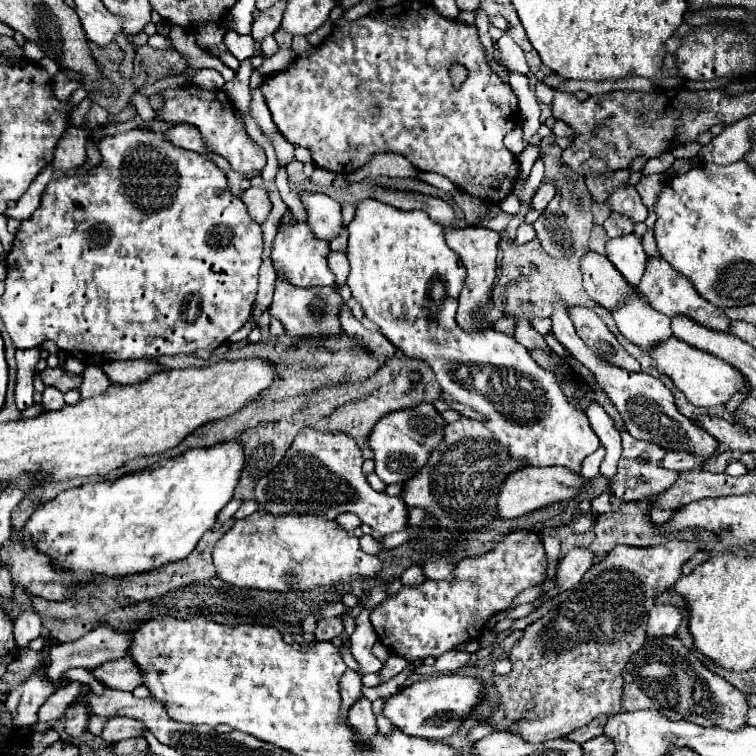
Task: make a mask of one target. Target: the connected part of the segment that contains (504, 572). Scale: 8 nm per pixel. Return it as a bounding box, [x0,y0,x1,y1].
[370,529,548,663]

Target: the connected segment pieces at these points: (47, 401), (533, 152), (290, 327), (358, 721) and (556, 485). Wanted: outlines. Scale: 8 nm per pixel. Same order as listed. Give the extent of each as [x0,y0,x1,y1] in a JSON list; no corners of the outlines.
[[42,387,64,411],[518,145,538,181],[270,277,342,337],[348,697,378,741],[496,467,586,519]]

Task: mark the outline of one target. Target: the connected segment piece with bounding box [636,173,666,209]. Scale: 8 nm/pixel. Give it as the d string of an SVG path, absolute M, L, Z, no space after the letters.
M654 173L654 175L644 175L638 183L636 183L636 189L638 189L638 193L640 193L640 197L642 197L642 201L644 201L644 205L648 207L648 209L654 209L654 203L656 203L656 197L658 197L658 193L660 193L660 189L664 187L664 175L658 175L658 173Z

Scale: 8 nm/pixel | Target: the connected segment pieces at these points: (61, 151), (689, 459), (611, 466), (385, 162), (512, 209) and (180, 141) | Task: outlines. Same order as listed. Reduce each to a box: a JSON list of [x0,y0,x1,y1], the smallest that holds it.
[[52,127,86,173],[662,451,710,471],[586,401,620,479],[348,153,422,181],[499,195,521,215],[168,125,210,153]]

